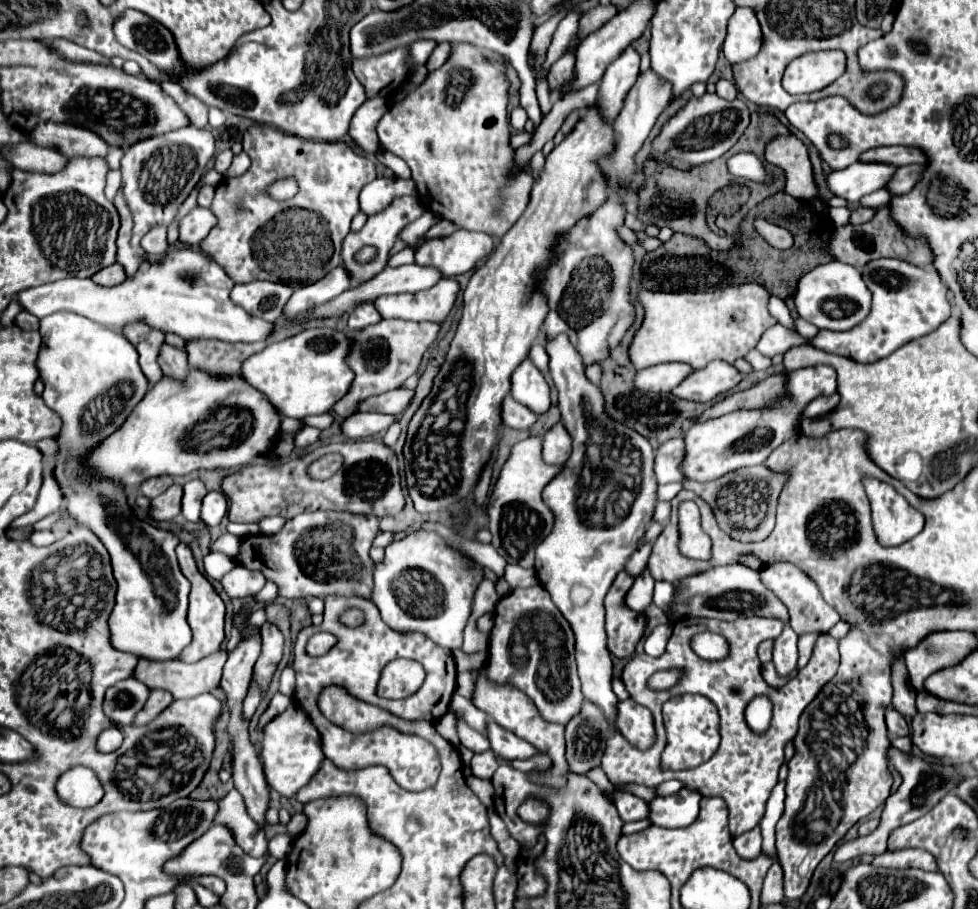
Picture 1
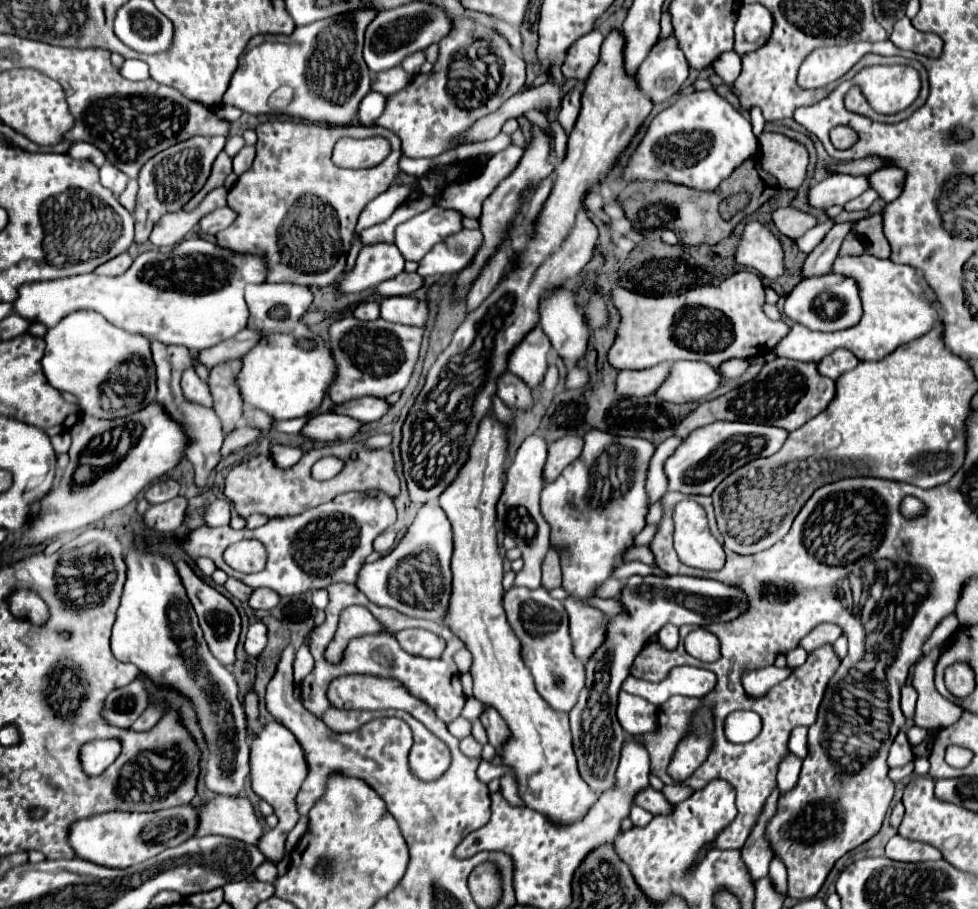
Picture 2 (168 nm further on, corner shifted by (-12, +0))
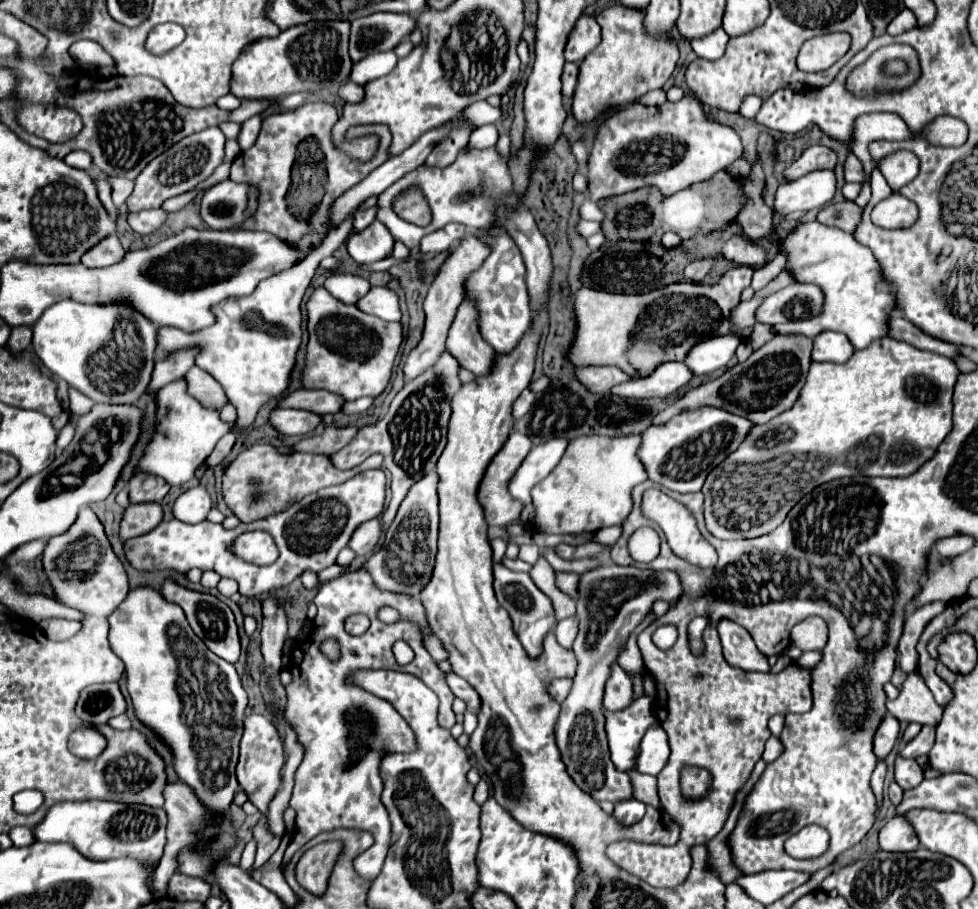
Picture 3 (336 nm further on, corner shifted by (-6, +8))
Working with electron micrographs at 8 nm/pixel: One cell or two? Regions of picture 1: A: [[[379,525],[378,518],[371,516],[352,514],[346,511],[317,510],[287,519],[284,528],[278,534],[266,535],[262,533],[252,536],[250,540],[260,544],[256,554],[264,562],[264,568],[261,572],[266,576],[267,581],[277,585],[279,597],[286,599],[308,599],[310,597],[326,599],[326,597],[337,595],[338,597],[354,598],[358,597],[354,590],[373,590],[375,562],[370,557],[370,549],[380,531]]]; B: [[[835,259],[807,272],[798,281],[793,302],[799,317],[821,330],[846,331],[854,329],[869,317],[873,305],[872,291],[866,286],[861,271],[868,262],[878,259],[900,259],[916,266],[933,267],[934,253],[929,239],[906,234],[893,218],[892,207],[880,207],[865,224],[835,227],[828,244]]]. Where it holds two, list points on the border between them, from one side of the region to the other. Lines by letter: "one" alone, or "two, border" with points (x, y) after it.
A: one
B: two, border (835, 260), (844, 261), (861, 270)

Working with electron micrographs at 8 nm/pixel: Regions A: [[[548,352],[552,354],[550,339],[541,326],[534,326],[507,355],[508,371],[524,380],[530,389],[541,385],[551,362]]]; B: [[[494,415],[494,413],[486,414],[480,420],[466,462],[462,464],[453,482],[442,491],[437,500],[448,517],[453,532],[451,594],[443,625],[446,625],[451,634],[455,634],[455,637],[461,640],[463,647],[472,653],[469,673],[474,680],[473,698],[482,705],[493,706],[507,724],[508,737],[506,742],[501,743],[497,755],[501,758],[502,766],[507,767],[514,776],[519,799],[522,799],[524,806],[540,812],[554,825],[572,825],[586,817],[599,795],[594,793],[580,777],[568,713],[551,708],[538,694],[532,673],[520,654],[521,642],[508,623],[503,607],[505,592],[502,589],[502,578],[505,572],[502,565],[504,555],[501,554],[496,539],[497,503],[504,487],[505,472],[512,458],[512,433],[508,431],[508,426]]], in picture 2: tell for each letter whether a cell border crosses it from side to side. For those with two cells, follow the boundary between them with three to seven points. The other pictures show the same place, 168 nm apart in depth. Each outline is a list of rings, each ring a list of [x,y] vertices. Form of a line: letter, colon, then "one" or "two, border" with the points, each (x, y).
A: one
B: one

